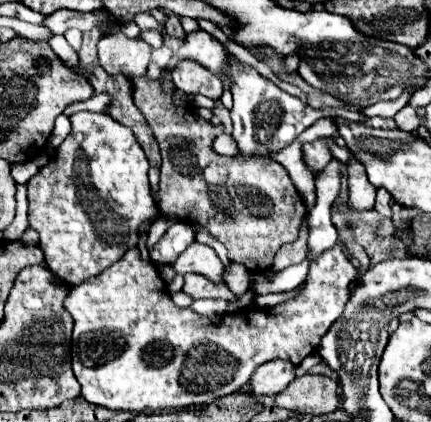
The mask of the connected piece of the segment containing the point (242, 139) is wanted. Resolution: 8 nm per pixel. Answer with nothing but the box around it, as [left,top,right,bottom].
[227,58,366,156]

